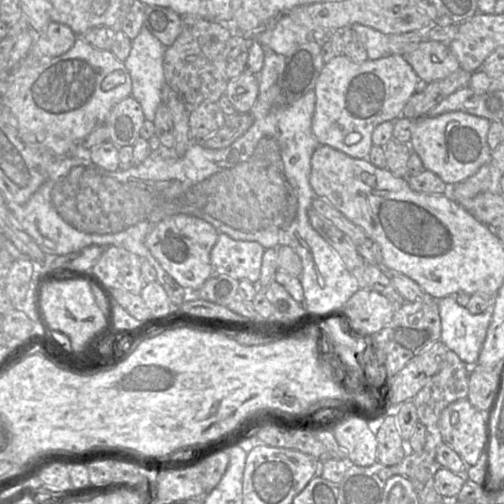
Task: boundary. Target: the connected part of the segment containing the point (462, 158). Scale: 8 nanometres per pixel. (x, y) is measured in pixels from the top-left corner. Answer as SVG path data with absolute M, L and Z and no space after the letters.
M453 111L412 120L411 153L417 153L424 168L435 173L449 187L474 175L490 160L492 151L487 143L487 134L491 121L488 119Z

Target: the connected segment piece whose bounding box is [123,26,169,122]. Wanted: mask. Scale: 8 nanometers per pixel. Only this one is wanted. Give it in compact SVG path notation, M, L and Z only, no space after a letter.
M143 26L131 40L130 54L123 62L131 77L131 96L140 103L145 119L152 122L169 91L163 71L165 50L165 46Z

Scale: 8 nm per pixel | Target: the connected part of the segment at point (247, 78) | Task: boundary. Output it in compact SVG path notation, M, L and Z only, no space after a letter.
M243 71L237 78L228 80L225 96L237 113L247 113L254 105L258 92L257 76Z

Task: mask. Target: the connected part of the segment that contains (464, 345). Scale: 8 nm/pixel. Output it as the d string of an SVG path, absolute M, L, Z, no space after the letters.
M452 296L438 300L441 320L440 340L468 366L477 360L493 315L493 303L480 314L471 314Z

